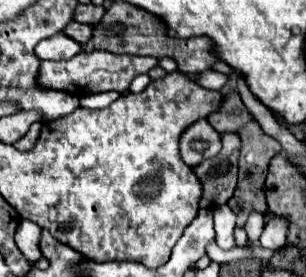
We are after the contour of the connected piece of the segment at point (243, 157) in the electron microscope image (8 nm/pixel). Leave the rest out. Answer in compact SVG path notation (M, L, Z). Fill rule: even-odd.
M252 121L248 125L244 125L238 135L242 137L242 151L240 151L240 171L238 171L238 185L236 185L236 191L232 195L232 199L228 201L230 209L236 213L238 221L236 225L238 227L244 227L248 215L252 211L258 211L262 215L268 215L270 209L266 205L266 195L264 195L264 179L266 179L266 169L268 169L268 161L276 155L276 151L280 151L280 143L276 139L272 139L270 135L266 135L262 131L262 127Z

